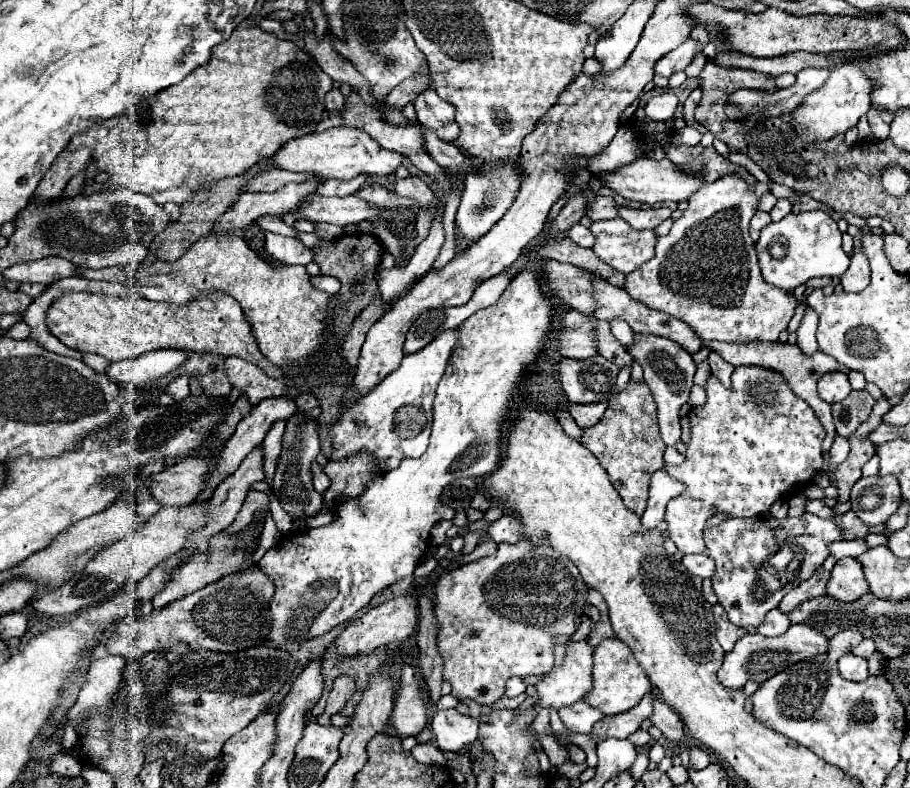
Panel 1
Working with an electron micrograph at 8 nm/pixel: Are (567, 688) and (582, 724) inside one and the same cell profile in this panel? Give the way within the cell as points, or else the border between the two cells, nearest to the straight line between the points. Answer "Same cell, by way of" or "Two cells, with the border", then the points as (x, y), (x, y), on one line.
Two cells, with the border (558, 710), (565, 708), (569, 705), (573, 705), (573, 703), (576, 703), (577, 701), (584, 700)

